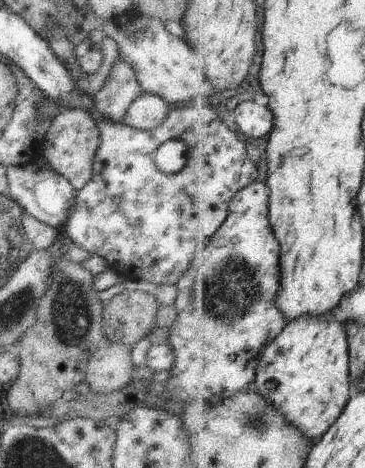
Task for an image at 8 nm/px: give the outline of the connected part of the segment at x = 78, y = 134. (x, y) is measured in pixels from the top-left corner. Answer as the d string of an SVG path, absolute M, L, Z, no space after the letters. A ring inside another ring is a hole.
M63 109L53 119L42 141L42 157L57 173L67 178L67 181L78 192L91 179L94 157L101 143L96 121L86 109Z

